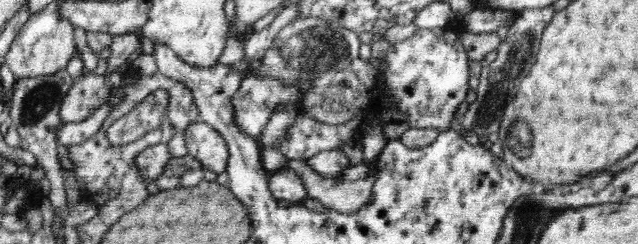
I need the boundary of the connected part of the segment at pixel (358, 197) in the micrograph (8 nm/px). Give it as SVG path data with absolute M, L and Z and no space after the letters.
M289 159L287 169L296 172L304 179L309 198L316 198L326 209L350 214L364 206L370 199L375 184L375 163L371 164L370 174L356 182L338 182L335 178L322 177L317 174L306 160Z

